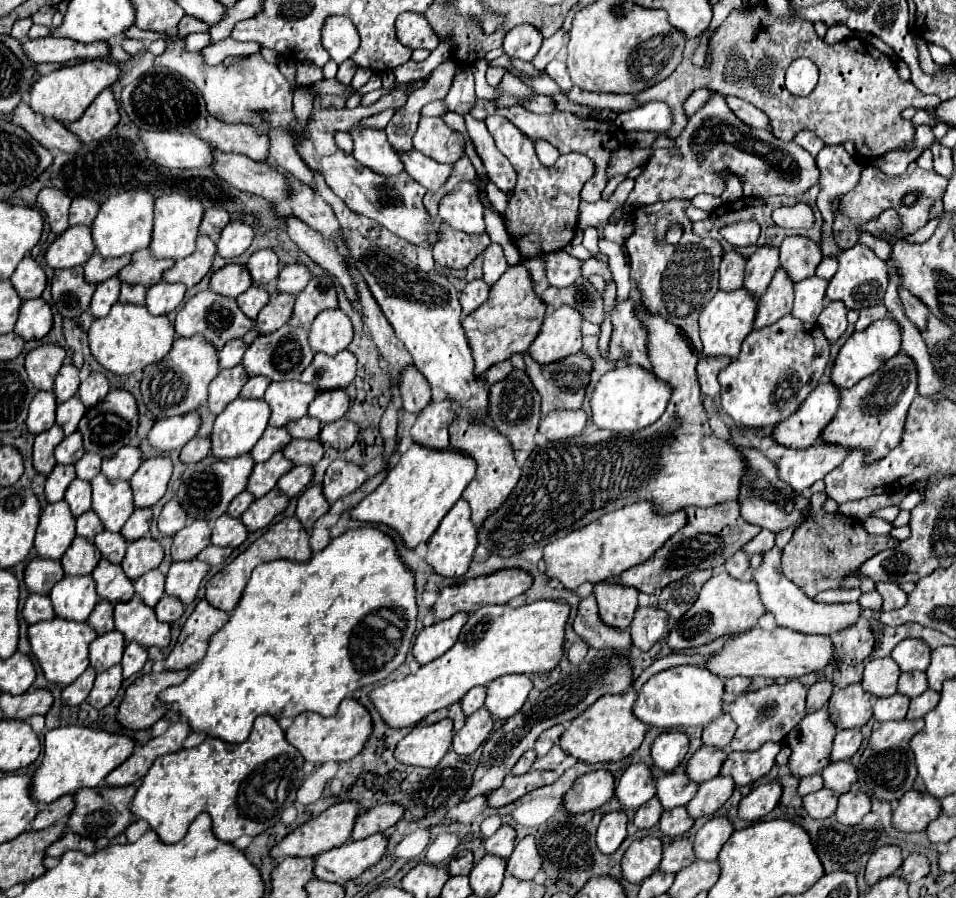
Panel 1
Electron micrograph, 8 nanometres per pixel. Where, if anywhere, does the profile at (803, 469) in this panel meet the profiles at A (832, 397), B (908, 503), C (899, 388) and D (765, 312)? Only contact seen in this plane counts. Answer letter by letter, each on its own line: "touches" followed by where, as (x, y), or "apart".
A: touches (803, 449)
B: apart
C: touches (835, 445)
D: apart

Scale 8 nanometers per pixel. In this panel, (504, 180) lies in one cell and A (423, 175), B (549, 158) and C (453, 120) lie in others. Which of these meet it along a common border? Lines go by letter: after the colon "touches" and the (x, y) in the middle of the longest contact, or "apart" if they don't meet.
A: apart
B: apart
C: touches (465, 123)

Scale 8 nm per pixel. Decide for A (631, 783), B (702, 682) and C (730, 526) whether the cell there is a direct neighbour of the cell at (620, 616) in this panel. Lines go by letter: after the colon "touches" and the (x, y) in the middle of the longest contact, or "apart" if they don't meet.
A: apart
B: apart
C: touches (624, 587)

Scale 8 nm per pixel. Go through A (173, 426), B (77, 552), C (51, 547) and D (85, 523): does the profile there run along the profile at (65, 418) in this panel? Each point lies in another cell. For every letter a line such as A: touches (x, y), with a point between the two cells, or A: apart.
A: apart
B: apart
C: apart
D: apart

